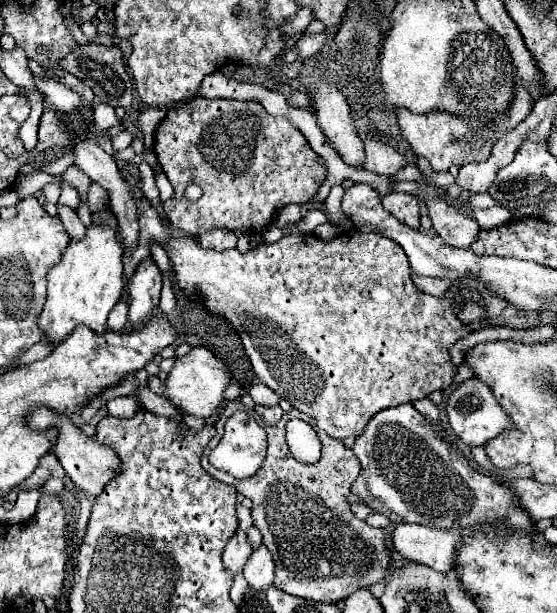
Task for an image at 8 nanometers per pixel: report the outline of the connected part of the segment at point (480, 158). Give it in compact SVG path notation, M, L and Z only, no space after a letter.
M517 82L515 98L509 106L509 114L503 116L503 120L467 120L459 116L451 116L447 112L429 112L429 114L411 114L407 110L397 112L397 122L401 126L401 132L405 140L411 144L415 156L425 158L435 172L447 172L451 166L465 166L471 162L485 162L491 154L493 144L497 142L497 136L501 130L515 128L521 120L525 120L533 108L533 98L529 90L523 88L521 82Z

